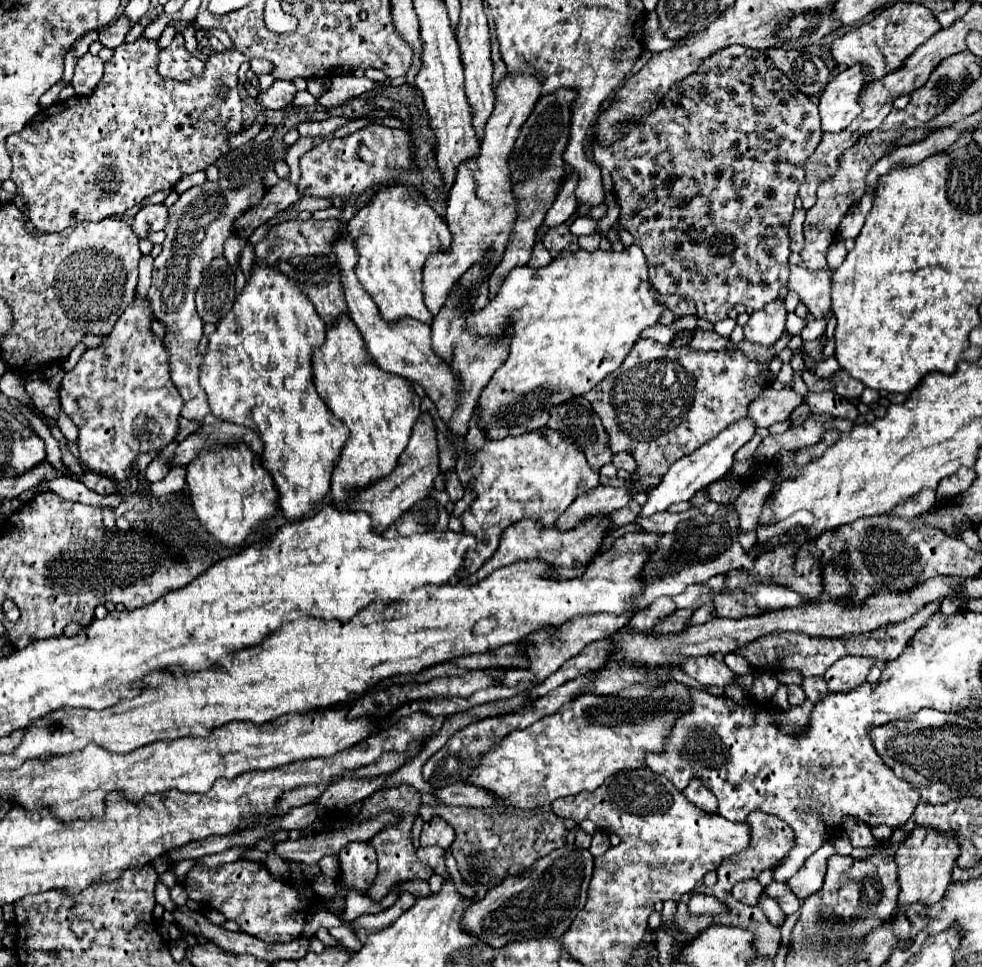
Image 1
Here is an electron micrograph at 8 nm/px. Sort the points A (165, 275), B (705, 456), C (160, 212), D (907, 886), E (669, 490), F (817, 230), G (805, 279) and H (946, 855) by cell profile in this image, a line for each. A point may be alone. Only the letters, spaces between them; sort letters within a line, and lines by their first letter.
A
B E
C
D H
F
G

